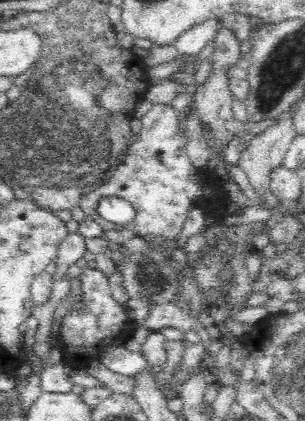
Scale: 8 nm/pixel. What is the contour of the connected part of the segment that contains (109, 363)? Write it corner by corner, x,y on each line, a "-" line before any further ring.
123,346
103,348
97,359
116,374
129,377
135,377
149,365
141,352
129,351

